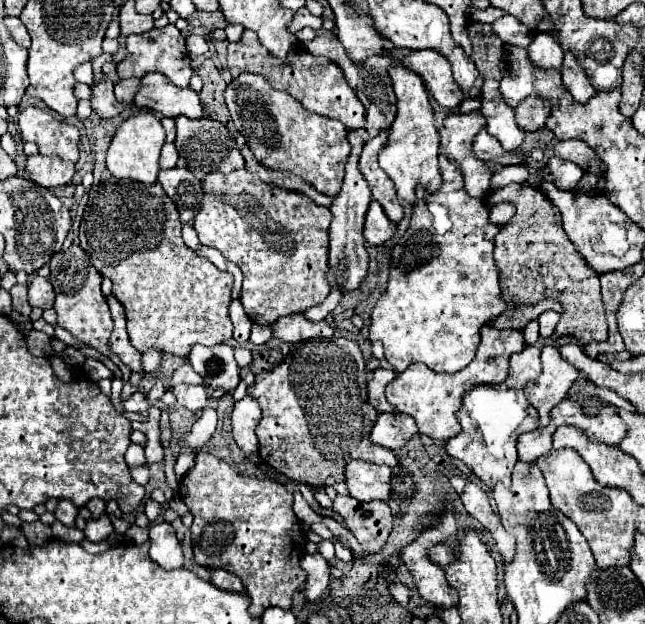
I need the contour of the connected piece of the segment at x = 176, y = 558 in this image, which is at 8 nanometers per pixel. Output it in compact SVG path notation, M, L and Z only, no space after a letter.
M166 521L150 525L150 559L166 571L178 569L184 563L182 545Z

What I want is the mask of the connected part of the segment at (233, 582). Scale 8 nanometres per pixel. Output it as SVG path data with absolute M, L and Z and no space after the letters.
M214 569L214 571L210 571L210 581L212 581L216 587L226 589L226 591L244 591L244 585L242 585L240 577L236 577L234 573L224 571L224 569Z

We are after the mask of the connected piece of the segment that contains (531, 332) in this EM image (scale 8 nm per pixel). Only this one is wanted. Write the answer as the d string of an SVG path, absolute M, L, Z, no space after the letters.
M534 319L534 321L530 321L526 327L524 327L524 339L526 339L526 343L528 345L534 345L538 339L540 339L540 333L538 333L538 321Z

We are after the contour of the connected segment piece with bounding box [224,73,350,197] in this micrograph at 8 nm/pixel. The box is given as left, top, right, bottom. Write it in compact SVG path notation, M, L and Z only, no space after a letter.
M242 73L238 79L234 79L228 85L224 99L226 99L228 111L230 111L230 117L236 125L236 129L244 135L246 145L250 147L250 151L254 153L258 163L262 163L268 169L300 175L306 183L314 185L318 189L318 193L324 193L328 197L336 197L340 193L342 177L344 177L344 163L350 153L350 145L346 139L348 131L342 123L306 111L292 95L272 89L264 77L252 75L252 73Z

